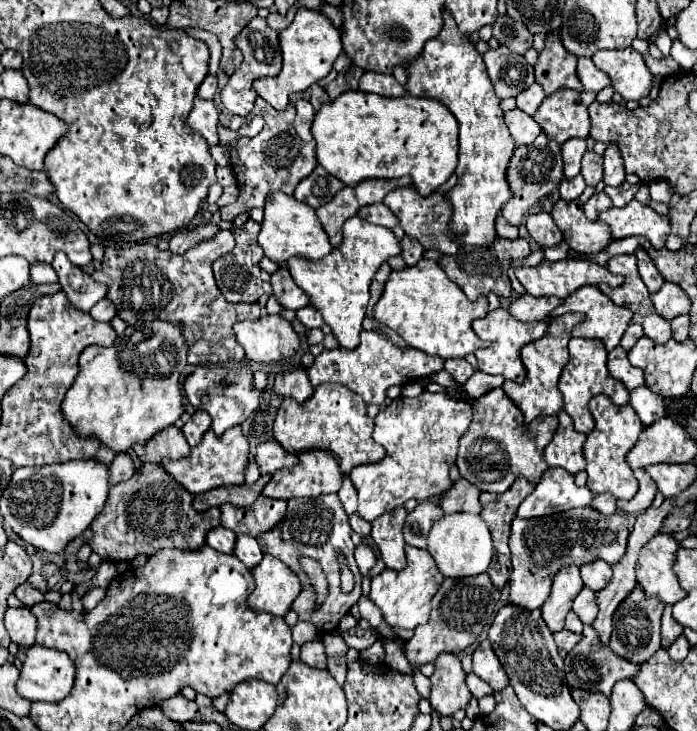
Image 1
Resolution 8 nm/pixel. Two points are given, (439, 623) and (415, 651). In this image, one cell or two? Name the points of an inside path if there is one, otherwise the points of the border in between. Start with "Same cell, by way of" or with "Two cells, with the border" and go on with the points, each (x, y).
Same cell, by way of (415, 650)

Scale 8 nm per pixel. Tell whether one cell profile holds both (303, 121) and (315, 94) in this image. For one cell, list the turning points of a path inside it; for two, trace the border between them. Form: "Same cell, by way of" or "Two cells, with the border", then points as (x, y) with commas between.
Two cells, with the border (294, 105), (296, 103), (296, 100), (299, 100), (300, 98), (308, 99), (310, 101), (310, 104), (313, 104), (315, 111)

